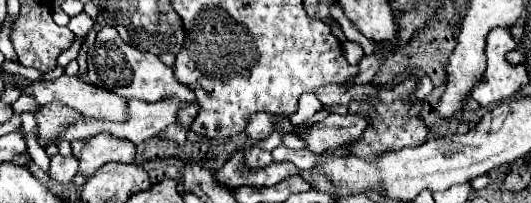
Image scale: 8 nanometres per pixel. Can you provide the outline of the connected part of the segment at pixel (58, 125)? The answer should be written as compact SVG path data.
M59 103L43 105L35 113L35 117L39 127L39 139L43 139L43 143L51 143L51 139L55 139L55 135L59 135L59 131L63 131L67 123L75 123L75 119L83 119L77 111L71 111L65 105L61 107Z

